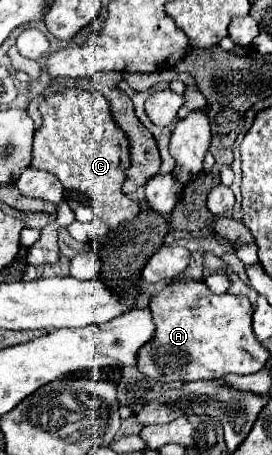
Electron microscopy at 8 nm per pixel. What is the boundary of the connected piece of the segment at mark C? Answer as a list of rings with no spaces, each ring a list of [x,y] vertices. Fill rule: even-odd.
[[[65,89],[41,101],[39,111],[43,125],[35,133],[31,167],[53,173],[65,189],[86,194],[91,198],[95,217],[105,221],[111,231],[123,221],[133,221],[139,215],[139,205],[121,193],[129,167],[129,141],[113,121],[107,99],[97,91]],[[97,191],[101,191],[99,197]]]

